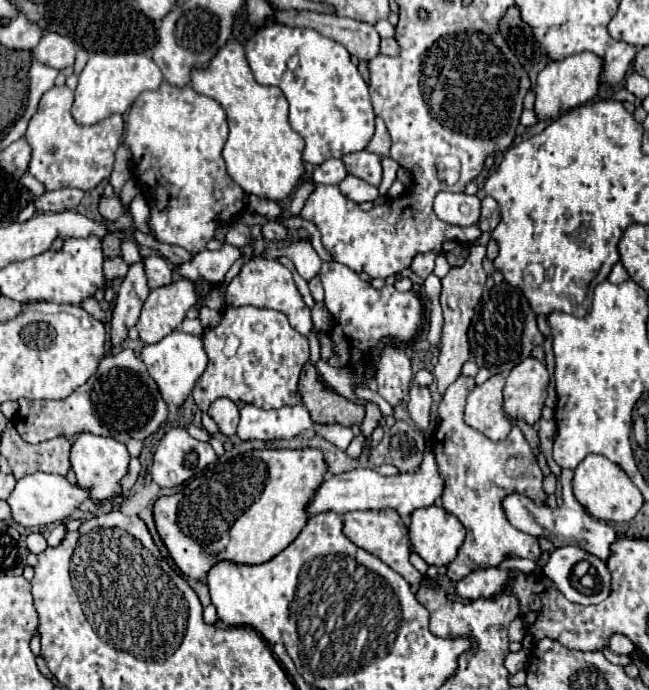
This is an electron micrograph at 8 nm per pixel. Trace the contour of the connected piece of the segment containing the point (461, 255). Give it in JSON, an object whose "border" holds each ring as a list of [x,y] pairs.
{"border":[[[443,241],[443,255],[451,267],[457,267],[467,259],[467,249],[457,241]]]}

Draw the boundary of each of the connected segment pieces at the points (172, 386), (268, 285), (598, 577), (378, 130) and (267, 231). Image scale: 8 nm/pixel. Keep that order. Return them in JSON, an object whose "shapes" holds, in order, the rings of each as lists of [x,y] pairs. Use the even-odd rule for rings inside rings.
{"shapes":[[[[173,331],[165,339],[153,345],[145,345],[139,353],[141,361],[147,365],[149,375],[159,385],[159,391],[167,405],[183,405],[183,401],[191,395],[197,379],[203,375],[209,359],[203,349],[203,341],[197,335],[185,331]]],[[[255,257],[249,259],[239,275],[235,275],[227,287],[225,287],[225,305],[227,307],[243,307],[243,305],[253,305],[259,309],[275,309],[281,311],[283,315],[287,315],[289,323],[293,329],[297,329],[303,335],[309,335],[313,321],[311,321],[311,311],[305,307],[295,283],[293,283],[293,275],[287,267],[283,267],[279,261],[271,261],[271,259],[263,259],[263,257]]],[[[565,545],[565,547],[557,547],[547,565],[543,567],[543,573],[555,583],[555,587],[573,603],[579,603],[579,605],[595,605],[595,603],[601,603],[609,597],[609,591],[611,591],[611,575],[609,575],[609,569],[605,565],[605,561],[601,561],[599,557],[583,551],[581,547],[577,545]],[[579,561],[589,561],[589,571],[583,575],[583,577],[577,577],[573,573],[573,567],[579,563]]],[[[377,119],[375,123],[377,123],[377,125],[375,125],[375,135],[373,135],[373,139],[369,141],[367,151],[375,153],[375,155],[379,155],[379,157],[389,157],[391,137],[389,137],[389,133],[387,133],[387,129],[385,129],[385,123],[383,123],[381,119]]],[[[267,221],[263,225],[263,237],[267,241],[273,241],[273,243],[287,241],[287,229],[281,223],[277,223],[277,221]]]]}

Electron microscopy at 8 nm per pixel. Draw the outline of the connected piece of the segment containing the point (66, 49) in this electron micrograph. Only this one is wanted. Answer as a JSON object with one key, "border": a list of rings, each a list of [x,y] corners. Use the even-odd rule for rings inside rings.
{"border":[[[47,33],[41,37],[37,47],[33,49],[33,57],[43,65],[63,69],[73,65],[75,45],[69,37],[63,37],[59,33]]]}

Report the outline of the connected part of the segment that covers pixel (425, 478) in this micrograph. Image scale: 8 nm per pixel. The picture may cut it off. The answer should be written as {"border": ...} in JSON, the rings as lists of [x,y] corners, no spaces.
{"border":[[[425,449],[425,457],[421,463],[421,469],[417,473],[399,473],[395,477],[383,477],[373,469],[353,469],[347,473],[339,473],[333,475],[329,479],[325,479],[319,489],[313,493],[313,497],[309,499],[305,511],[307,515],[317,515],[317,513],[325,513],[325,511],[335,511],[339,515],[347,513],[347,511],[369,511],[369,509],[395,509],[401,517],[413,513],[415,509],[421,507],[429,507],[435,503],[435,499],[441,497],[441,489],[443,489],[443,481],[441,475],[437,473],[437,465],[435,465],[435,457],[431,449]]]}

